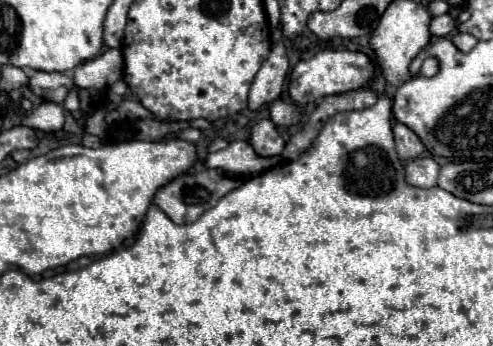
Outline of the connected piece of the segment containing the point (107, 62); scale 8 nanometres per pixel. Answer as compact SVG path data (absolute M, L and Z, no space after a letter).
M110 48L102 56L76 66L74 84L86 84L86 90L88 88L106 90L116 80L122 78L122 72L124 72L122 52L116 48Z

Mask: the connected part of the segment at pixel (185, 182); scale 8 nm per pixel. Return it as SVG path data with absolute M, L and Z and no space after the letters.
M202 170L202 172L182 174L156 190L154 204L162 208L176 224L188 224L188 222L194 222L202 212L214 208L222 196L238 188L242 182L244 182L242 174L232 174L226 170Z

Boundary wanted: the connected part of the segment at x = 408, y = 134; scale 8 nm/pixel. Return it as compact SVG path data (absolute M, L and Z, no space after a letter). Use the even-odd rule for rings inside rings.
M404 124L394 126L394 140L396 140L396 152L400 160L414 160L426 150L422 140Z

